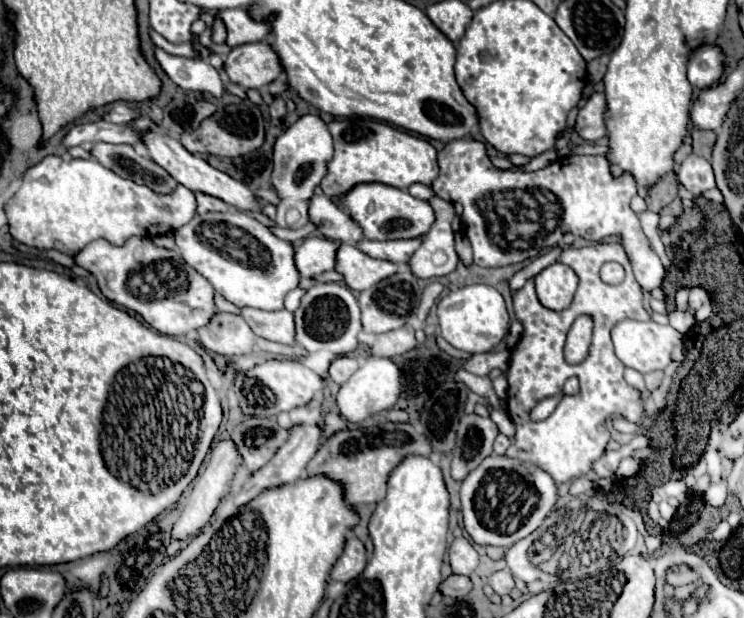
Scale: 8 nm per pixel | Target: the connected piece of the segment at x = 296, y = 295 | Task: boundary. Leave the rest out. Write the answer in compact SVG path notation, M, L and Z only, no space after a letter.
M297 287L297 289L289 291L287 297L285 297L285 309L287 309L287 311L295 311L295 309L299 307L301 295L305 295L305 289L299 289L299 287Z

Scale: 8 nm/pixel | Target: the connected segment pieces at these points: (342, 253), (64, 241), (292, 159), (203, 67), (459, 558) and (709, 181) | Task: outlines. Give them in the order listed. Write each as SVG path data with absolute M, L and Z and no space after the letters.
M339 243L335 253L335 271L343 277L343 283L353 291L365 291L381 279L393 275L397 265L391 261L379 261L353 245Z
M45 157L29 167L19 191L5 203L9 233L37 249L57 249L75 255L89 241L109 239L113 245L125 243L129 235L153 237L173 233L195 215L195 195L179 187L173 195L157 195L131 179L113 175L95 159Z
M317 115L301 117L277 139L275 153L273 153L275 169L271 175L271 183L275 185L281 197L281 203L277 205L277 217L275 217L275 223L279 227L299 229L309 221L307 217L309 199L313 195L313 189L325 177L325 163L331 157L333 157L333 139L327 131L325 121L321 121Z
M161 47L155 49L155 59L163 67L163 71L169 75L173 83L177 83L185 91L207 91L215 97L223 95L223 83L219 71L201 59L187 59L187 57L175 57L163 51Z
M465 537L453 539L449 547L449 559L451 559L453 573L461 573L461 575L469 575L479 563L479 555L475 547Z
M689 155L677 169L677 177L693 195L703 195L707 189L713 189L713 169L699 155Z

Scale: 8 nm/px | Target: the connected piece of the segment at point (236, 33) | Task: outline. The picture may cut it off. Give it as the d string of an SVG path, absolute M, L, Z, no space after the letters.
M223 9L213 15L213 19L221 19L227 29L227 39L225 43L229 47L245 45L245 43L257 43L263 39L269 39L269 23L253 23L249 19L245 9Z

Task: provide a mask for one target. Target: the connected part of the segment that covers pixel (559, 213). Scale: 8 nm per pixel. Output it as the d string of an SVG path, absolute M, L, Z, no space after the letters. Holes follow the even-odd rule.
M463 137L445 143L437 153L439 177L431 183L437 197L463 205L463 229L473 247L473 261L479 267L505 267L535 259L543 249L555 247L565 233L579 235L589 241L601 241L617 235L631 261L637 283L651 291L661 287L665 269L649 239L643 235L639 217L629 209L637 185L629 175L613 179L609 163L601 155L583 155L555 161L533 173L515 173L497 169L485 149L485 143ZM545 193L549 199L545 199Z

